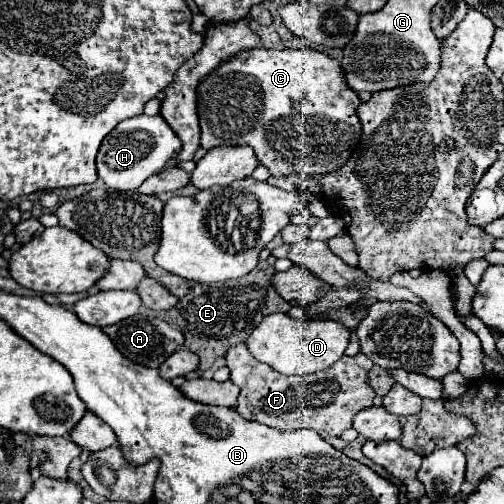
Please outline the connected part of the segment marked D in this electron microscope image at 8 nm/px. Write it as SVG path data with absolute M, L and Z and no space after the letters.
M288 314L266 316L246 338L246 348L250 354L284 376L306 376L326 370L342 358L348 344L350 330L346 330L346 326L338 326L338 322L298 322Z

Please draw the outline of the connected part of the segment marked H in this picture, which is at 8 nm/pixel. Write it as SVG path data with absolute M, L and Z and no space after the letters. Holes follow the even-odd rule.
M134 116L130 120L122 120L100 144L96 156L98 176L104 180L108 188L114 190L136 190L144 180L154 174L160 174L166 168L176 166L182 142L174 134L174 130L160 116ZM132 132L148 132L148 134L132 134Z

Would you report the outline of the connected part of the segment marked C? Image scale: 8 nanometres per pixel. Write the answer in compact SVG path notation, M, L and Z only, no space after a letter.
M252 48L246 52L238 52L234 58L224 60L222 64L218 64L210 74L206 74L206 78L200 80L198 84L198 120L200 120L200 146L210 150L216 146L234 146L234 144L248 144L254 148L258 160L262 166L266 166L270 170L272 176L288 176L288 174L298 174L298 176L318 176L318 174L326 174L332 170L338 170L338 166L342 166L346 162L346 158L352 154L354 146L360 140L362 134L362 126L358 124L358 116L356 116L356 108L360 104L360 98L356 92L352 92L346 82L342 82L342 68L338 66L338 62L318 50L312 48L298 48L298 50L290 50L290 48L282 48L282 50L266 50L266 48Z

